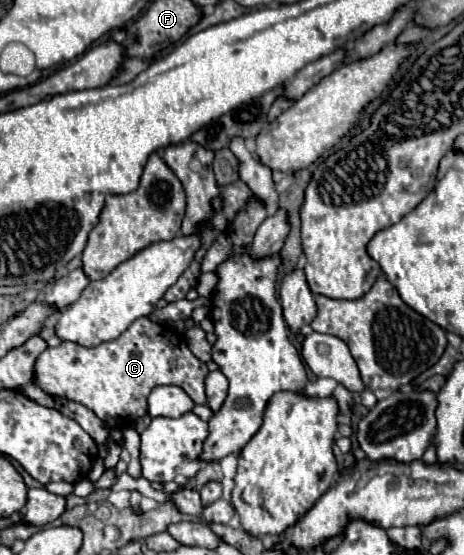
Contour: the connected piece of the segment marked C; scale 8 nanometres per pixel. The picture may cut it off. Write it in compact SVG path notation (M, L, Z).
M149 318L135 320L117 340L103 342L95 348L83 348L79 344L61 342L57 348L47 348L35 362L35 384L43 388L51 396L63 396L75 400L89 410L95 412L97 418L105 422L107 428L125 430L137 418L145 416L147 412L147 396L155 386L179 386L183 388L195 404L207 404L205 398L205 378L209 370L205 362L197 360L191 350L187 348L185 336L171 332L163 324L155 324Z

